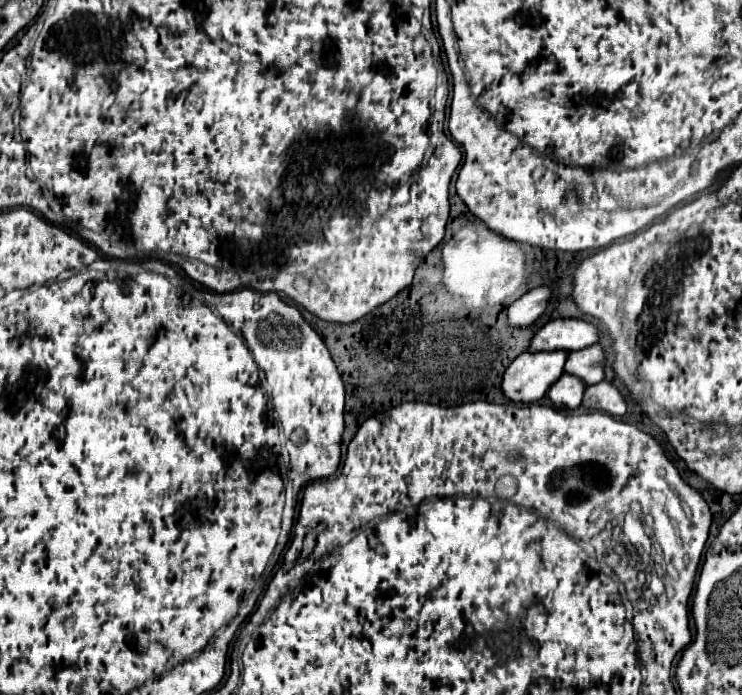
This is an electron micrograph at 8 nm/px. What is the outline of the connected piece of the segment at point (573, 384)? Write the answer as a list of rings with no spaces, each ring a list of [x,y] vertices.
[[[562,375],[546,393],[546,397],[552,401],[552,405],[556,409],[564,409],[564,411],[574,411],[578,409],[578,405],[582,403],[582,395],[584,395],[586,385],[572,375]]]

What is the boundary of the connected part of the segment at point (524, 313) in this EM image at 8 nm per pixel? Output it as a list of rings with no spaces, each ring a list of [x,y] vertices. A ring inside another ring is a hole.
[[[536,287],[532,291],[528,291],[526,295],[522,295],[518,301],[514,301],[506,309],[508,325],[514,329],[522,329],[522,327],[532,325],[544,313],[548,299],[550,299],[548,287]]]

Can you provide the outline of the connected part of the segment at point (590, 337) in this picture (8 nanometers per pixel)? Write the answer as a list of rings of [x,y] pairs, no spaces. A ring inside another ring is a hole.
[[[554,319],[548,321],[530,341],[528,351],[578,351],[598,341],[594,325],[580,319]]]

